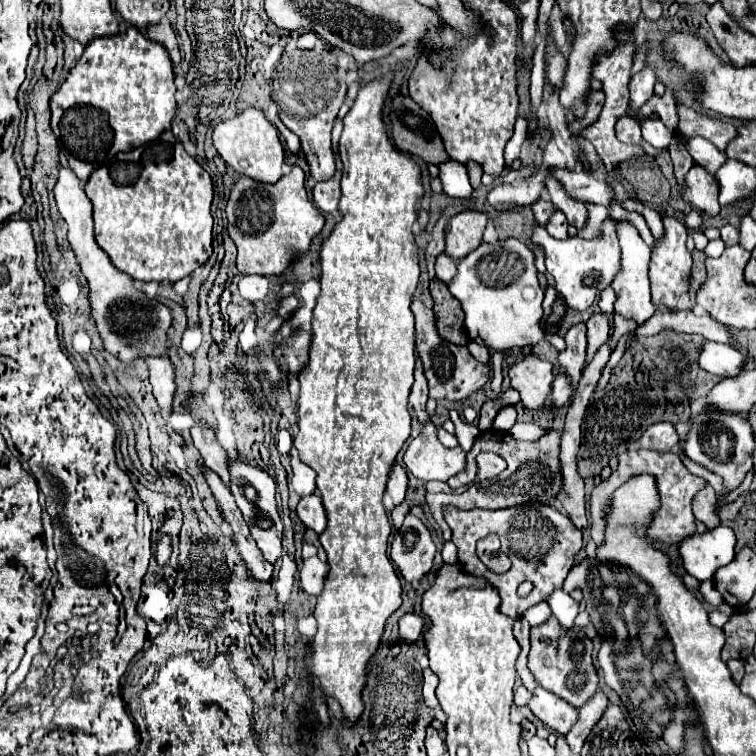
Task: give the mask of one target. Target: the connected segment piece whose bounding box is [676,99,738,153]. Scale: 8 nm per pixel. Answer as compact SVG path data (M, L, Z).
M676 99L676 107L678 107L678 117L680 117L676 139L680 143L686 143L688 139L694 139L694 137L704 137L718 151L726 153L728 143L732 139L736 139L736 135L738 135L738 129L732 123L700 115L698 111L686 107L680 99Z

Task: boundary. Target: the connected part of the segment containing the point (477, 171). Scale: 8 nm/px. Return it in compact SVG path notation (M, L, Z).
M468 161L468 163L466 163L466 167L468 167L468 177L470 177L472 187L474 187L474 189L478 189L478 187L480 187L480 177L482 177L480 163L476 163L476 161Z

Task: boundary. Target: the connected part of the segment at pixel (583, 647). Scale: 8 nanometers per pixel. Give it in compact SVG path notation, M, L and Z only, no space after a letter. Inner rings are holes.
M552 617L544 625L530 631L530 643L532 649L528 655L528 667L530 673L536 677L538 685L554 691L554 695L566 699L566 703L580 709L598 689L598 677L592 665L592 641L578 633L566 633L566 629L562 629Z

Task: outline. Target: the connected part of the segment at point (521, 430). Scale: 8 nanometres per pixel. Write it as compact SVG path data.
M515 423L510 429L514 439L522 439L522 441L538 441L544 433L549 432L550 427L542 427L536 423Z

